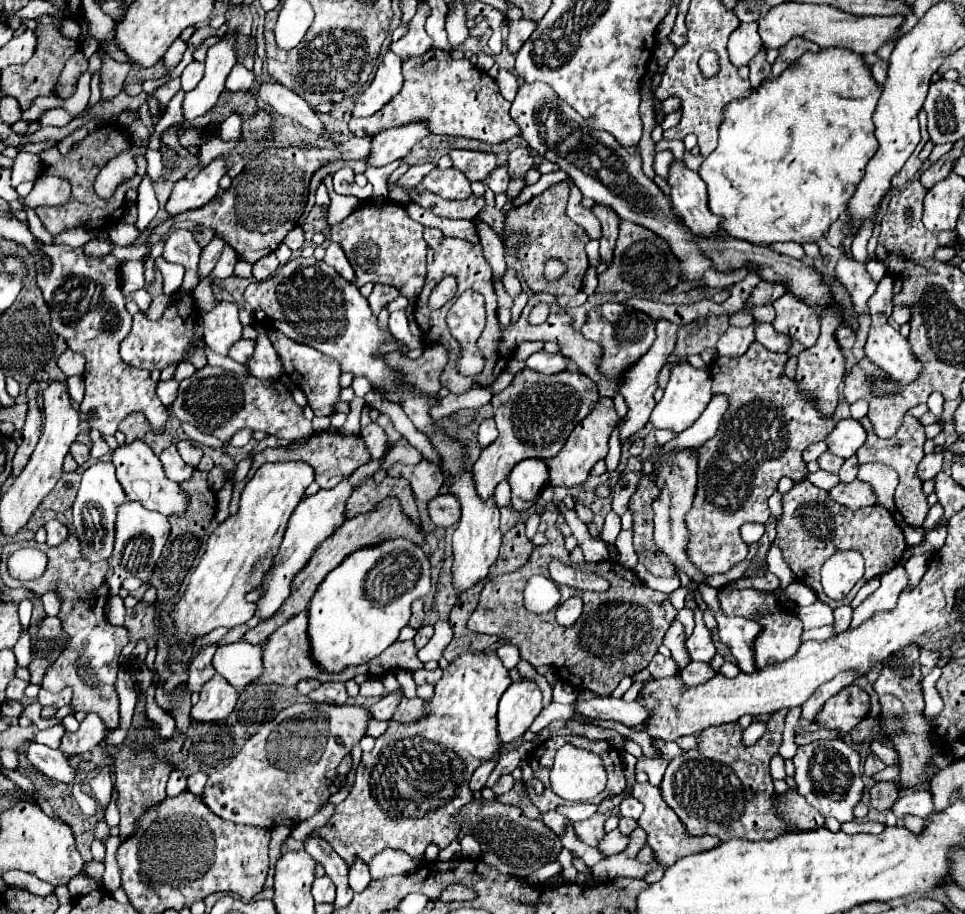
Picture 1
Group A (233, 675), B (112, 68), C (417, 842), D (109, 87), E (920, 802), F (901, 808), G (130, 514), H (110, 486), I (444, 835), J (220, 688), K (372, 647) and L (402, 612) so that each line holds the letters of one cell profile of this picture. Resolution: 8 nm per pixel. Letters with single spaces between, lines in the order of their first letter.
A
B D
C I
E F
G
H
J
K L

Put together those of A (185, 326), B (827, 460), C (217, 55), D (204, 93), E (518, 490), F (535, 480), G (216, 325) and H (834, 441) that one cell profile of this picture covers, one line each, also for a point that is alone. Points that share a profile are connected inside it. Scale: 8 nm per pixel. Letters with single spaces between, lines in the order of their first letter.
A
B
C D
E F
G
H

